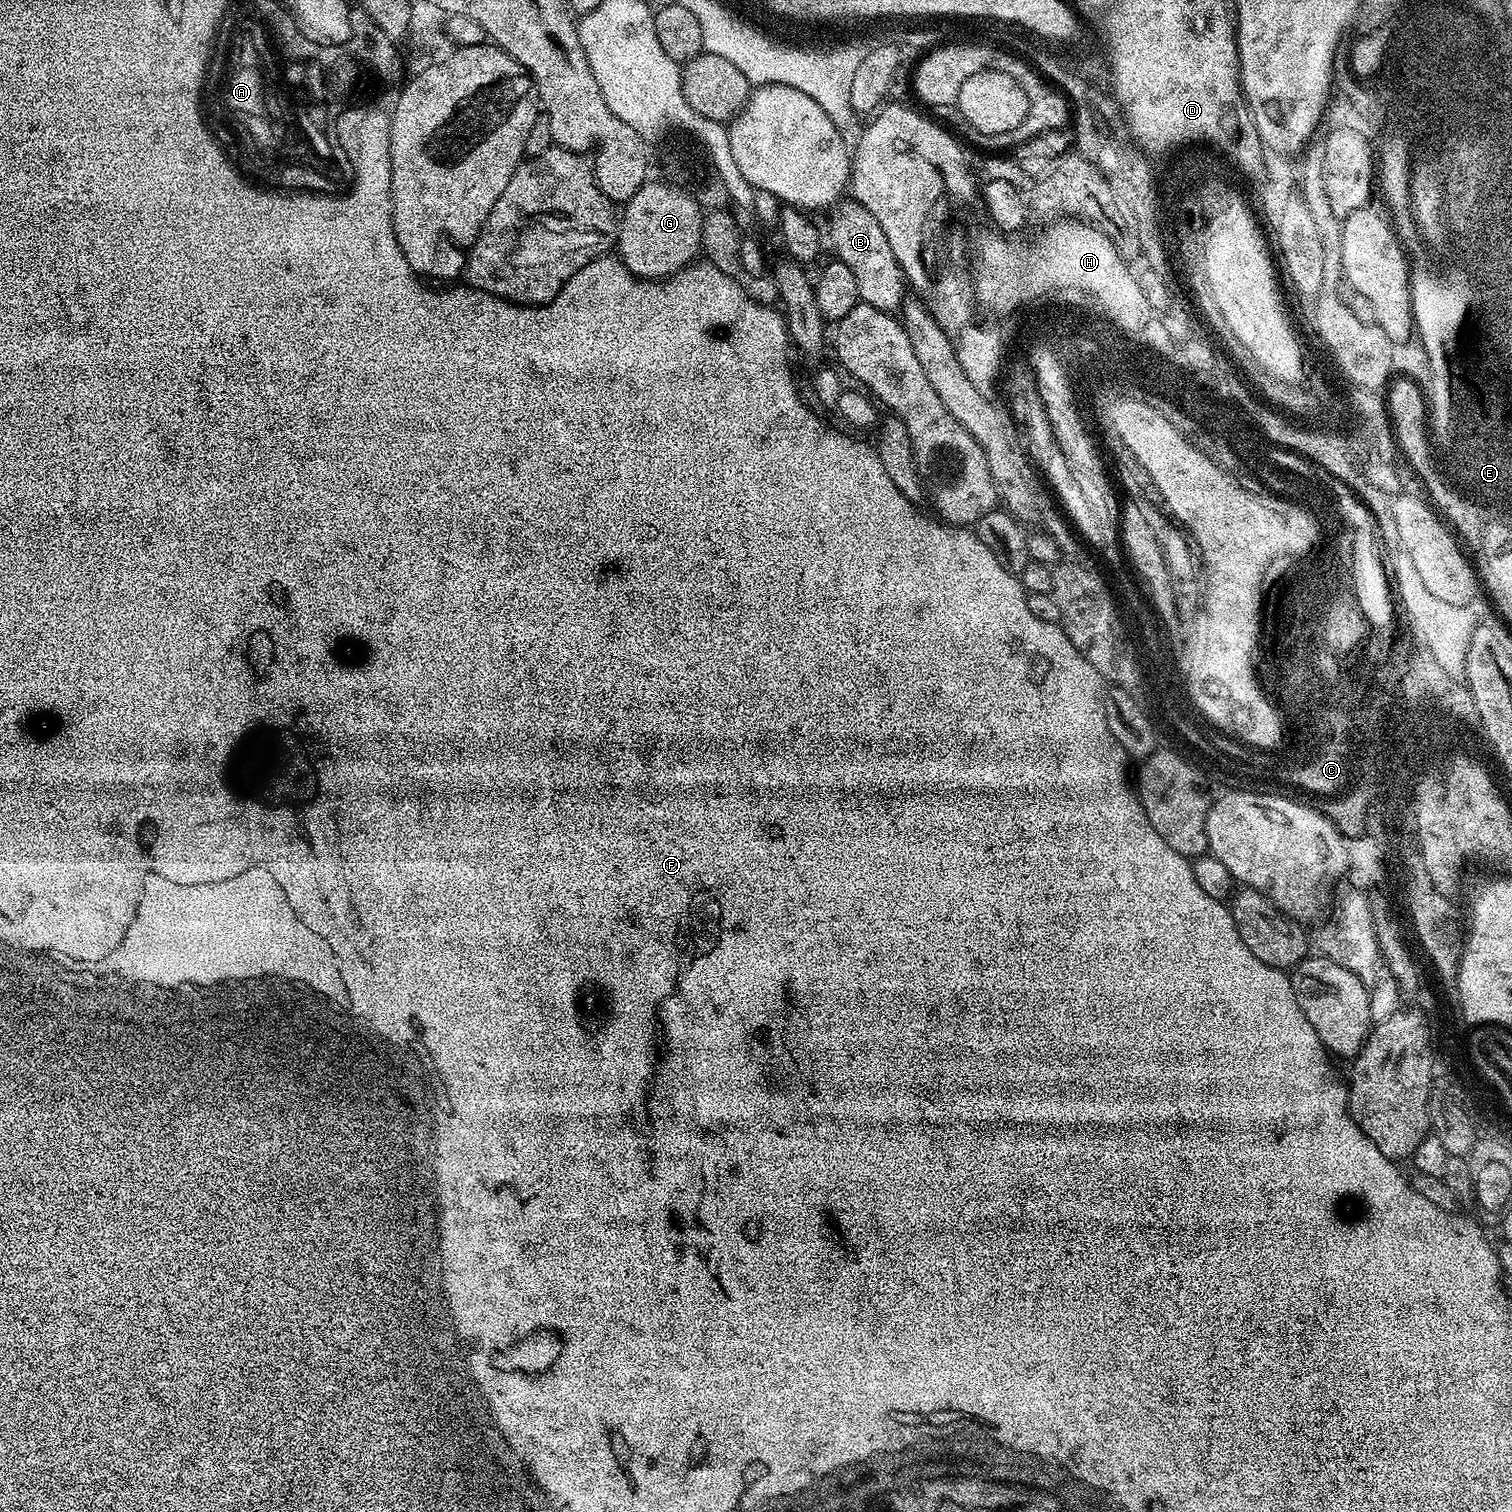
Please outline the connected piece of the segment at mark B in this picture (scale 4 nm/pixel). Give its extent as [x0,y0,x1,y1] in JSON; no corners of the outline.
[826,198,906,313]

